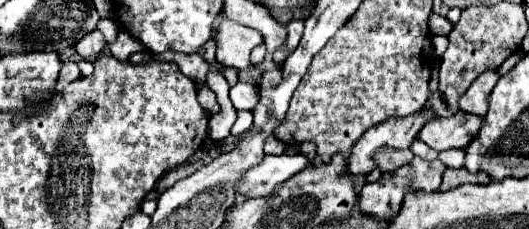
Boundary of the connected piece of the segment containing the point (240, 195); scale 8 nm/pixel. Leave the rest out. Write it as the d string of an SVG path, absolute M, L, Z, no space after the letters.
M283 153L283 155L265 155L265 159L249 169L241 183L237 185L237 203L249 197L271 195L271 191L285 183L289 177L307 167L309 157L299 153Z

